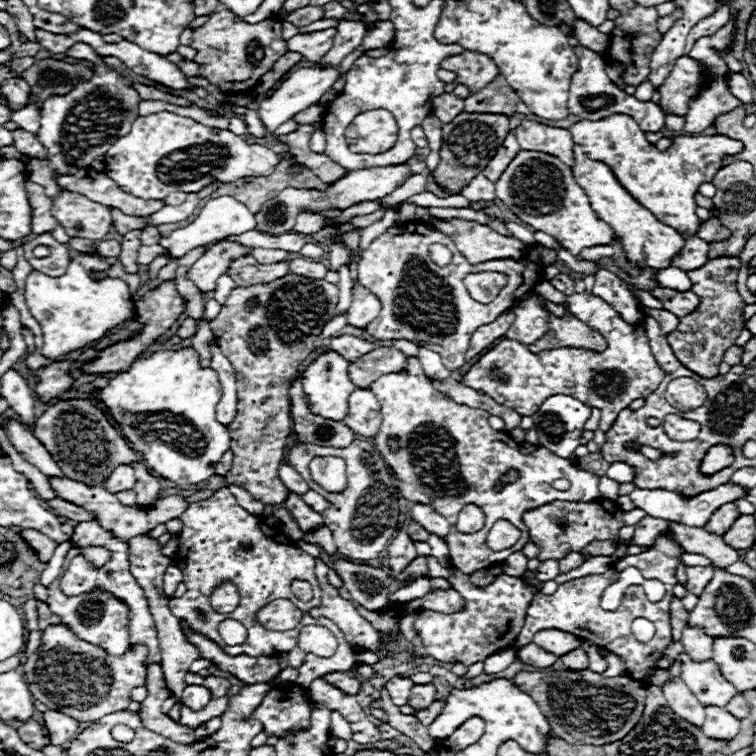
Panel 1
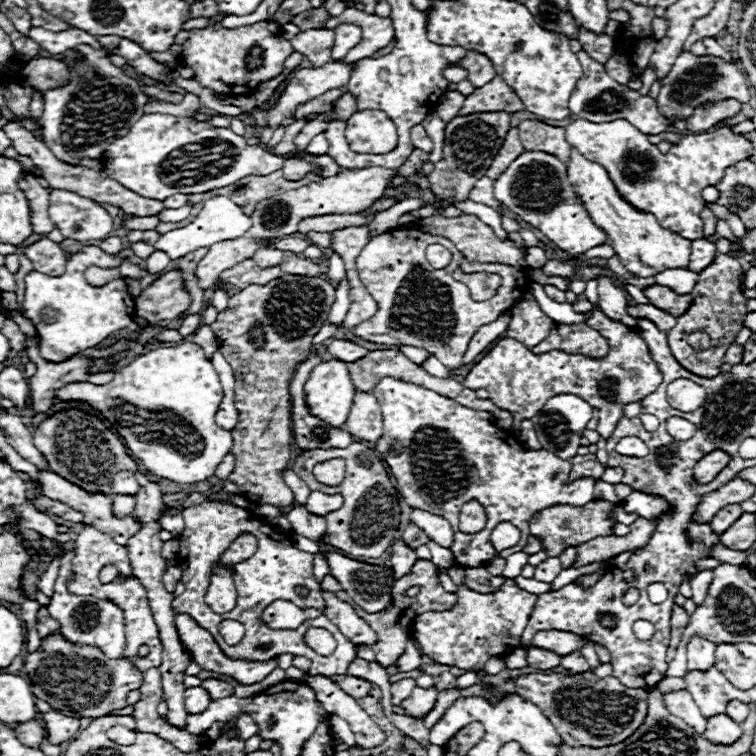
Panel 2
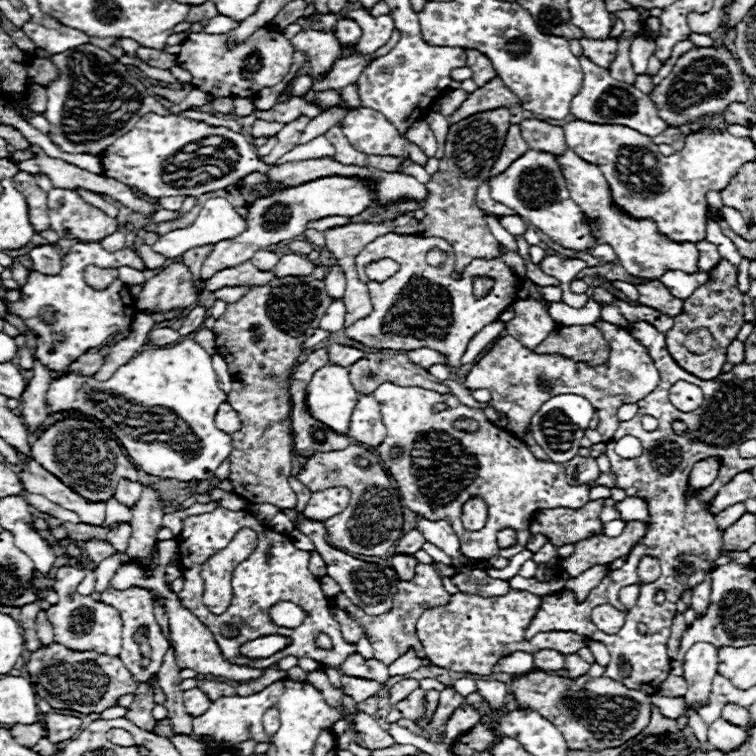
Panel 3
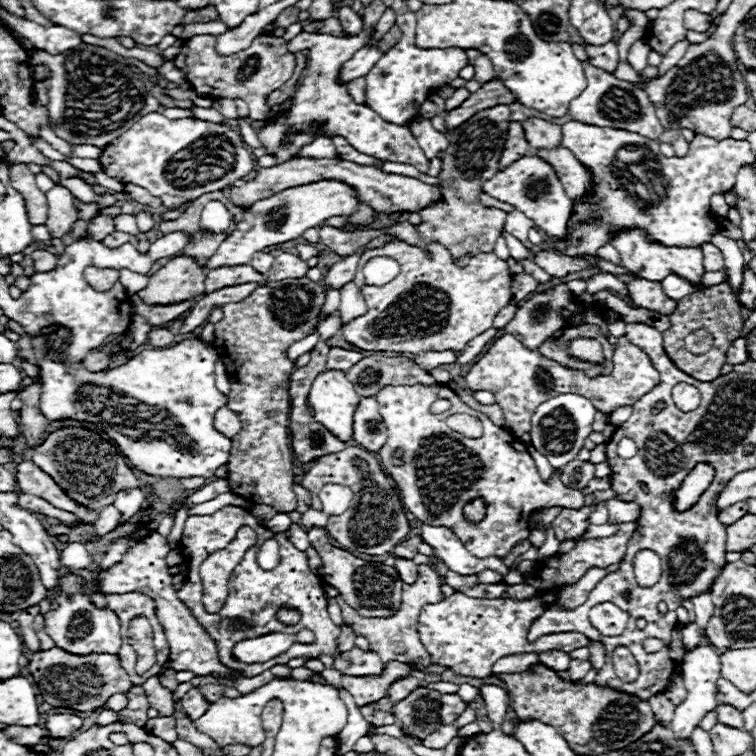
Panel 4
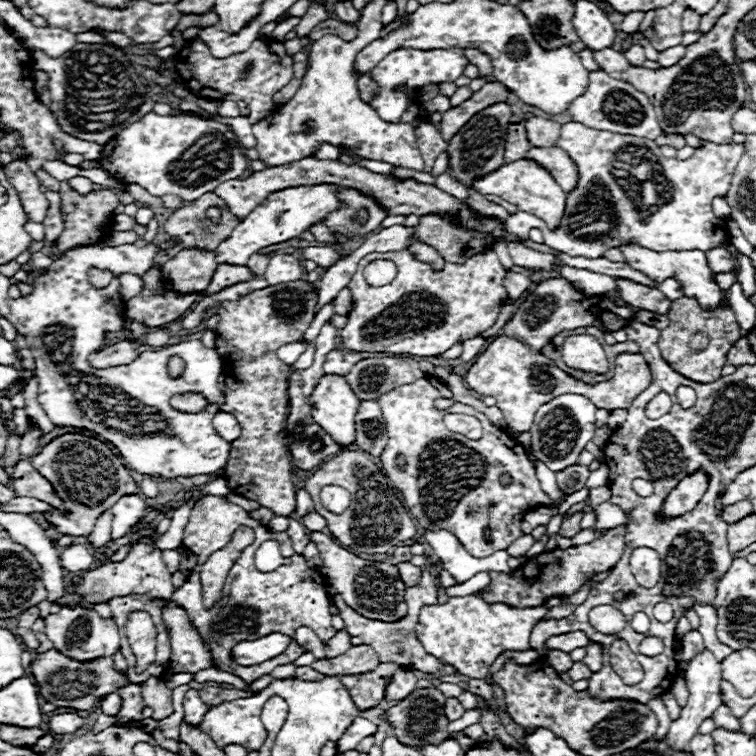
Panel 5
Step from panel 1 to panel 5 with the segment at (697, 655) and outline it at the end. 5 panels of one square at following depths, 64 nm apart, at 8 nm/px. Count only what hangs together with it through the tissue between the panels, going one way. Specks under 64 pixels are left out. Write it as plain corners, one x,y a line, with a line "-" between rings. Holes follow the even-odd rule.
704,650
700,656
696,656
688,664
688,668
684,672
684,680
686,680
686,686
690,690
690,698
688,698
688,704
682,708
680,718
670,724
670,730
668,730
668,736
666,736
668,738
668,744
674,750
684,750
686,744
690,742
690,738
698,732
698,726
702,724
702,720
710,718
714,714
714,710
718,706
722,706
722,696
720,696
722,670
720,670
720,662
708,650

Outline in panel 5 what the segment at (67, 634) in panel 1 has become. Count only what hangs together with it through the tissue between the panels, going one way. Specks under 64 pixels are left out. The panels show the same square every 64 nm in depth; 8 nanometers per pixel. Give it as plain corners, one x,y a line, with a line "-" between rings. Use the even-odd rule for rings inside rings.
48,650
42,654
36,654
36,658
30,664
30,672
40,688
40,694
56,704
56,706
66,706
66,708
76,708
76,710
90,710
96,706
104,696
116,692
124,684
128,684
128,676
122,676
120,672
114,670
112,658
100,658
92,662
76,662
56,650

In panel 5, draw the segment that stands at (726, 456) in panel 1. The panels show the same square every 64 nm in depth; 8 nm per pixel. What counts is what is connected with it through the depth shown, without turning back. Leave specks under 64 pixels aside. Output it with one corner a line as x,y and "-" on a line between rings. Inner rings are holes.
704,470
692,474
692,476
686,476
664,500
662,504
662,518
668,522
676,516
682,516
686,512
690,512
694,508
694,504
700,500
700,496
706,492
706,486
708,486
708,476

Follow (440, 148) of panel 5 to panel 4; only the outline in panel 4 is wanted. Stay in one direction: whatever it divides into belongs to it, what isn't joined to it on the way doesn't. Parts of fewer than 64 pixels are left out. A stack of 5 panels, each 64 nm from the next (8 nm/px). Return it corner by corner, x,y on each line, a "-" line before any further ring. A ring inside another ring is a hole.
418,118
410,124
410,128
412,128
412,134
414,134
418,146
422,148
424,156
428,156
428,160
436,158
438,152
444,152
448,148
448,138
442,132
434,130
430,120

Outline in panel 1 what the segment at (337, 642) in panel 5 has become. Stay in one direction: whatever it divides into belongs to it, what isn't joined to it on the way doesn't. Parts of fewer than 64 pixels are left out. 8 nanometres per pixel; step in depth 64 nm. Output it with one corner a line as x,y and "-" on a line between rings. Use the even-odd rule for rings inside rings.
318,558
316,560
316,576
318,576
318,582
322,588
322,606
312,610
312,616
324,616
324,618
330,618
332,622
336,622
338,628
344,632
346,640
356,650
360,648
360,650
376,652
380,646
378,630
374,630
372,624
356,612
356,608
350,600
340,598
338,590
326,582
328,570
330,570
328,564

